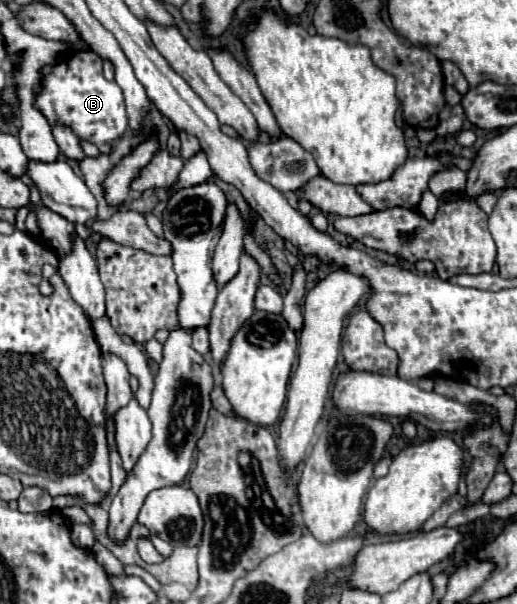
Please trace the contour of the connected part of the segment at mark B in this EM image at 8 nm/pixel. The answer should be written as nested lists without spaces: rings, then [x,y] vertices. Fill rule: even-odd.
[[[87,50],[75,52],[59,64],[43,68],[43,90],[37,96],[35,106],[47,116],[51,126],[71,126],[79,138],[93,142],[101,152],[111,152],[111,144],[127,130],[127,112],[121,88],[115,82],[105,80],[101,64],[103,60]]]

